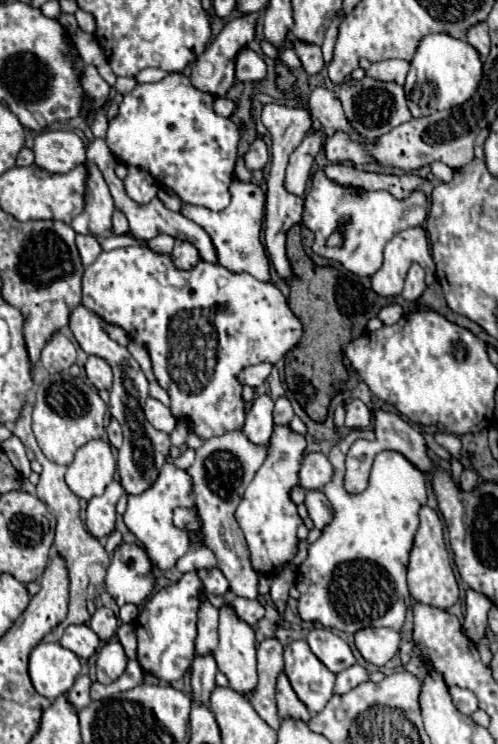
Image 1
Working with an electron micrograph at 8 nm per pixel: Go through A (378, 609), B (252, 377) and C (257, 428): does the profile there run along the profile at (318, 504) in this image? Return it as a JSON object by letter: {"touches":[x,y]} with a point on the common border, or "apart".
{"A":{"touches":[332,509]},"B":"apart","C":"apart"}

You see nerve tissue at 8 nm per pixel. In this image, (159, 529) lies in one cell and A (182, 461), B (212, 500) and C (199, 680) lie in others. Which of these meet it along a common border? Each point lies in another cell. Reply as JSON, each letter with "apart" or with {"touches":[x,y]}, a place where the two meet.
{"A":{"touches":[174,466]},"B":{"touches":[191,487]},"C":"apart"}

